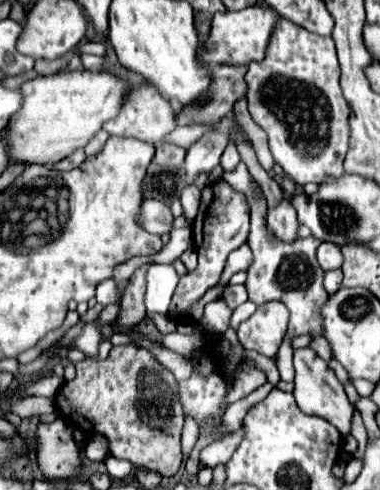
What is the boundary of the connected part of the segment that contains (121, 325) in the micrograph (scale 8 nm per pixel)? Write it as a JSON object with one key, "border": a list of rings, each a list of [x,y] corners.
{"border":[[[143,264],[141,268],[137,268],[131,278],[129,284],[125,288],[123,294],[123,312],[117,318],[117,330],[127,330],[127,328],[135,328],[143,318],[145,318],[145,306],[143,306],[143,296],[145,296],[145,274],[147,268],[151,264]]]}

